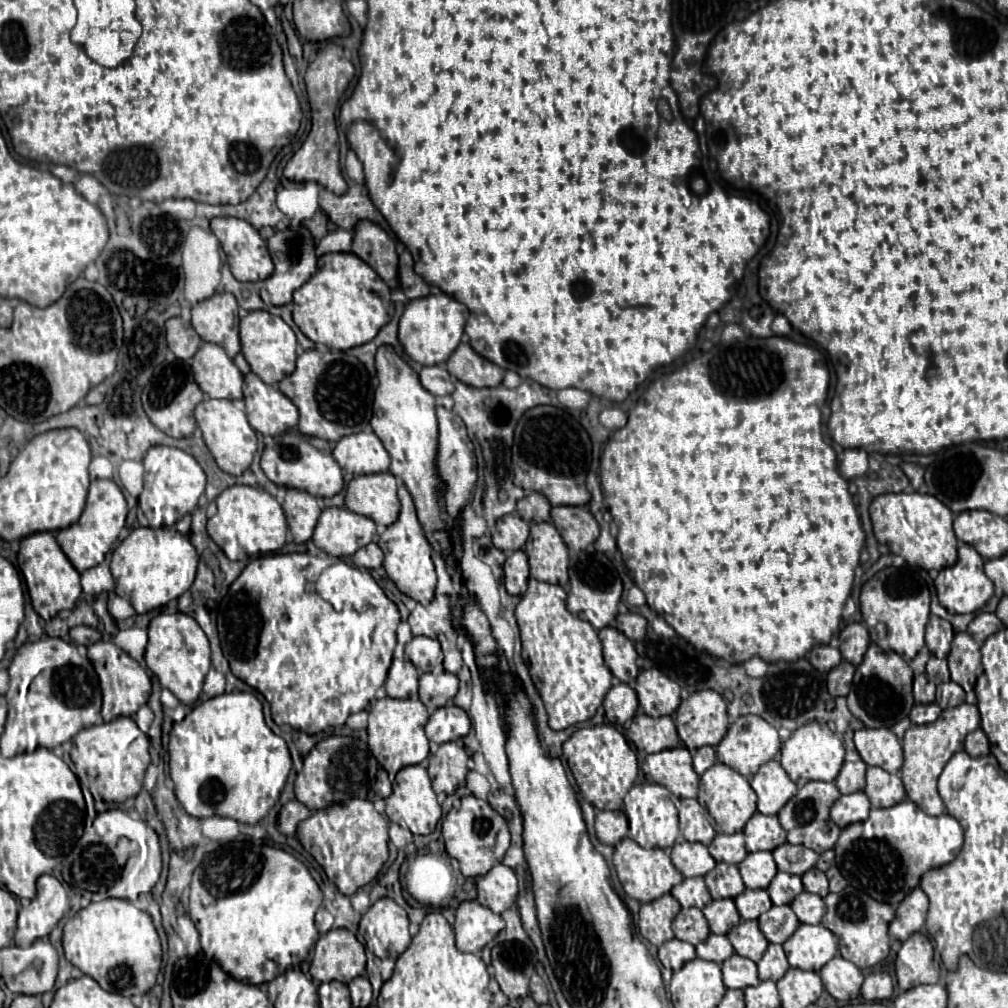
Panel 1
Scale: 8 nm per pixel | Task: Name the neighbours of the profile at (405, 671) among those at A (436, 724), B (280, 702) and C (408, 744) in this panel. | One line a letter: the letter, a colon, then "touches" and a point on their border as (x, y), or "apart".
A: apart
B: touches (387, 673)
C: touches (399, 698)

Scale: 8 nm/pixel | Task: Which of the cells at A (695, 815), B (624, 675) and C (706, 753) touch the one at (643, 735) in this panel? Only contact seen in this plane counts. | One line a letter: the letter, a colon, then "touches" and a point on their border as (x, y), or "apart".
A: apart
B: apart
C: apart

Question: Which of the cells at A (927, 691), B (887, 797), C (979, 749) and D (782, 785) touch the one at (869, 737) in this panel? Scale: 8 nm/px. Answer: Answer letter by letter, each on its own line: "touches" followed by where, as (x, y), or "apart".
A: apart
B: touches (883, 769)
C: apart
D: apart

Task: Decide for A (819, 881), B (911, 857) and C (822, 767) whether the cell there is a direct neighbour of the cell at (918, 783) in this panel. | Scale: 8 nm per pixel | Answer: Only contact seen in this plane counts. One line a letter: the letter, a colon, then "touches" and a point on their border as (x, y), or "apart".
A: apart
B: touches (922, 809)
C: apart

